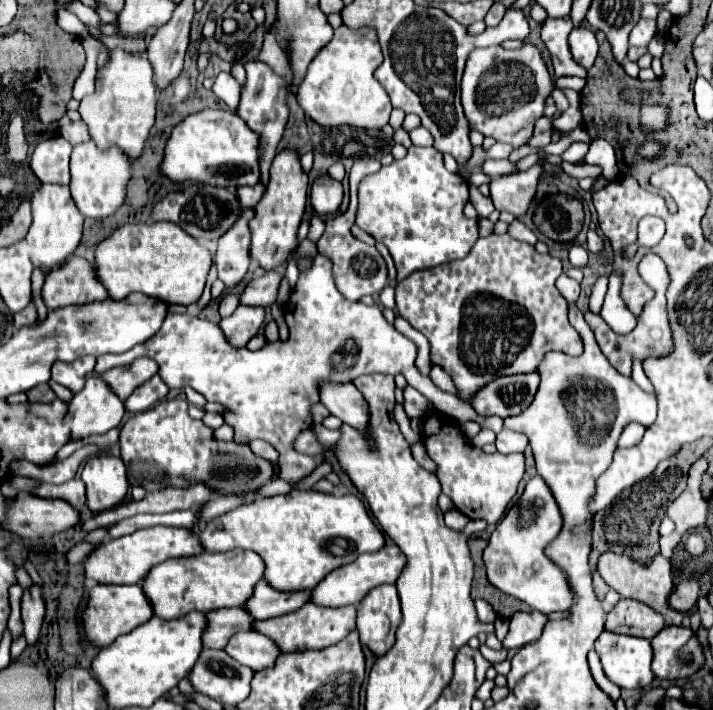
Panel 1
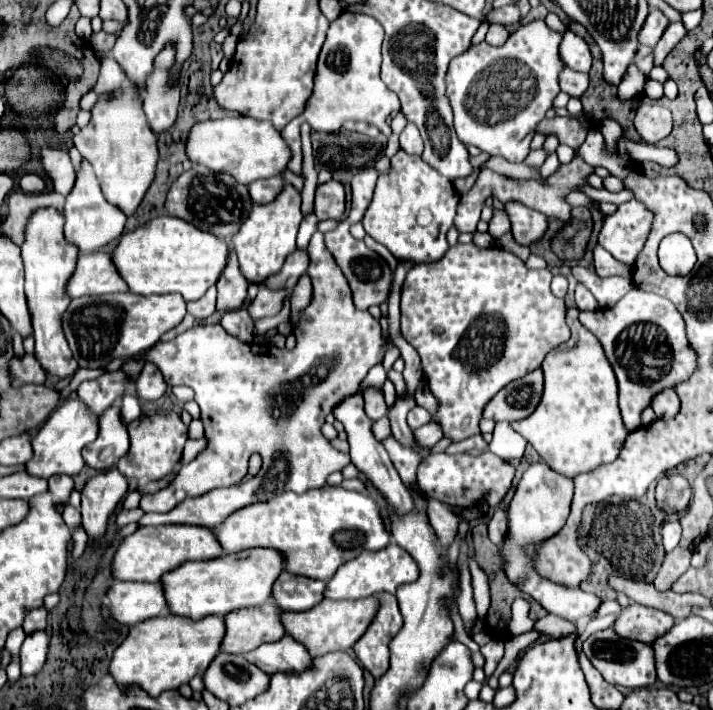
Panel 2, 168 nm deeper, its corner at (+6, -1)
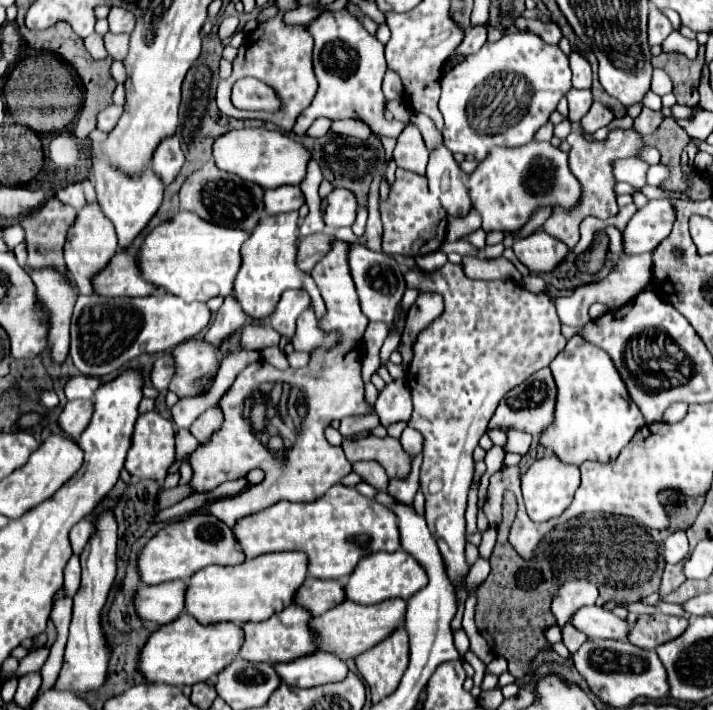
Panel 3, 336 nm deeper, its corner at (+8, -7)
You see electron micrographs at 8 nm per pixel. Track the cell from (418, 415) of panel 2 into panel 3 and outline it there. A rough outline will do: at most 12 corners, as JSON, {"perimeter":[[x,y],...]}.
{"perimeter":[[409,269],[443,315],[413,345],[427,527],[465,589],[473,449],[565,347],[549,297]]}

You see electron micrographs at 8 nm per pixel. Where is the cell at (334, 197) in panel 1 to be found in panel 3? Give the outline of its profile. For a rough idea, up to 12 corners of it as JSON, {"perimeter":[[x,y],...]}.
{"perimeter":[[333,189],[323,199],[329,229],[351,227],[357,199],[349,189]]}

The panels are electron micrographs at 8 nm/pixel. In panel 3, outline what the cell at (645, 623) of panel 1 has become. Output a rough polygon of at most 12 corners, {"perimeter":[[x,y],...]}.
{"perimeter":[[641,615],[629,641],[655,649],[687,629],[683,617]]}

